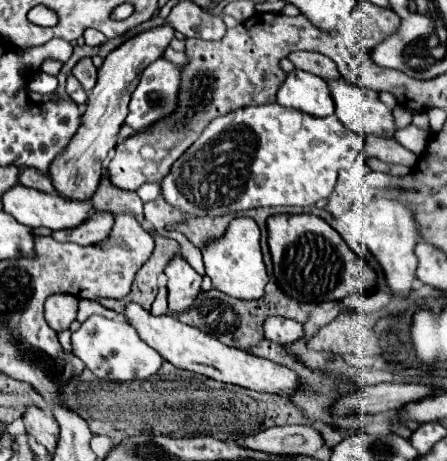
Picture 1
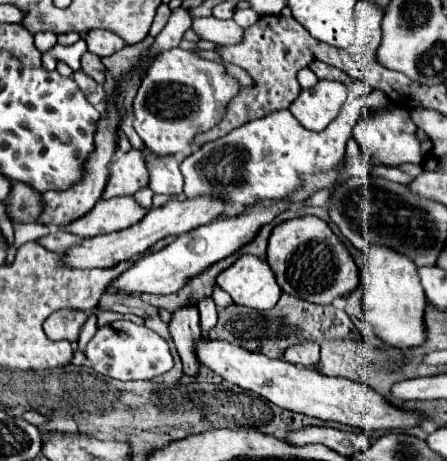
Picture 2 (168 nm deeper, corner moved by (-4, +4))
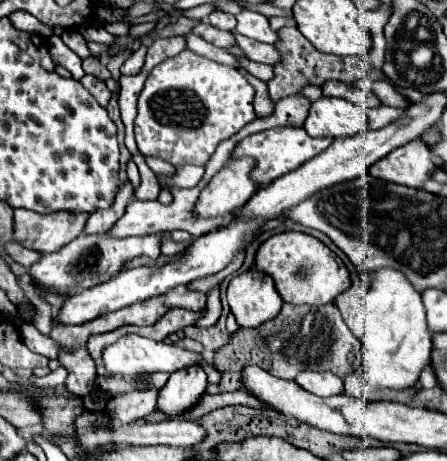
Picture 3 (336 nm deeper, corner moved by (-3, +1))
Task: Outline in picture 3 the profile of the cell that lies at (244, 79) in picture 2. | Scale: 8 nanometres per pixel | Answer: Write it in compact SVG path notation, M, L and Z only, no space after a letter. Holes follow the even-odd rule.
M237 69L251 85L253 85L253 89L255 89L255 113L259 115L259 117L267 117L267 115L271 115L273 113L273 103L269 101L269 97L267 97L267 85L263 83L263 81L259 81L257 77L253 77L251 73L247 73L245 69Z

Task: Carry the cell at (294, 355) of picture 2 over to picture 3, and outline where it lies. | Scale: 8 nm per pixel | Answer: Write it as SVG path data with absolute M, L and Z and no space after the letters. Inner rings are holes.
M301 371L295 381L319 397L331 397L343 391L343 381L331 375L331 371Z

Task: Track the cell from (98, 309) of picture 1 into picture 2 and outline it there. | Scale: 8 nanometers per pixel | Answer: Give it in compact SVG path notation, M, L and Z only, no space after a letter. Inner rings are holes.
M96 310L96 314L98 314L98 324L96 324L98 328L102 328L114 320L130 320L136 324L144 324L144 320L140 316L134 316L134 314L116 314L116 312L100 312L100 310Z

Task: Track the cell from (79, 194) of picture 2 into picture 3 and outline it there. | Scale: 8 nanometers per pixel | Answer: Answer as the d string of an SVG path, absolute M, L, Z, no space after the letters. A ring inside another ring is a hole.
M15 209L13 239L29 249L37 249L41 253L53 253L83 233L87 217L89 215L83 213L71 215L69 211L39 215L35 211Z

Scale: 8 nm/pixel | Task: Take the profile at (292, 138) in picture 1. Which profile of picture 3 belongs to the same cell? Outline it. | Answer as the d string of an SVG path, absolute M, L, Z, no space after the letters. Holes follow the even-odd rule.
M291 125L273 127L273 129L253 133L253 135L247 135L245 139L241 139L231 153L231 159L241 159L241 157L255 159L255 167L251 169L251 179L259 187L265 187L271 181L275 181L277 177L285 175L287 171L293 171L307 159L315 157L319 151L325 151L333 141L335 139L327 139L327 137L311 137L311 135L307 135L307 131L303 127L291 127Z

